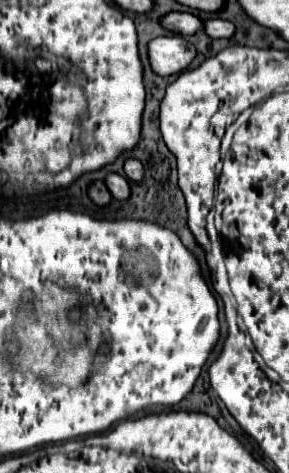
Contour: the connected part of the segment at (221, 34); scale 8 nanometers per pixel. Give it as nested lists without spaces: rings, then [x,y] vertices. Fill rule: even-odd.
[[[210,18],[210,20],[204,20],[202,30],[210,38],[230,38],[234,34],[234,24],[228,22],[228,20]]]

